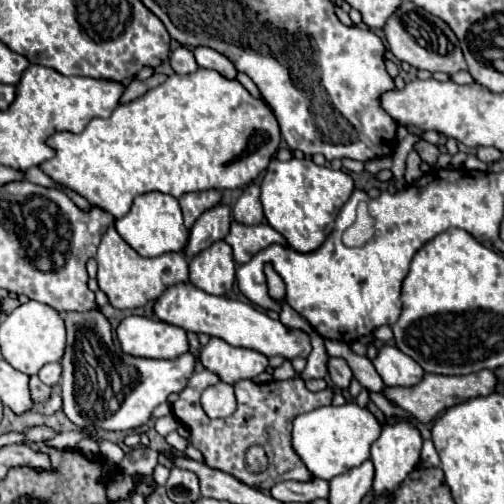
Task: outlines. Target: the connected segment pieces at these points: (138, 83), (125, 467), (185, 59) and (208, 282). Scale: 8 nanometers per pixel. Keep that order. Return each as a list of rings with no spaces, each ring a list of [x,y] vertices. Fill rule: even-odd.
[[[155,74],[155,76],[147,78],[147,80],[133,80],[133,82],[127,86],[125,94],[121,96],[121,104],[127,104],[127,102],[131,102],[131,100],[135,100],[135,98],[143,96],[143,94],[145,94],[145,92],[149,92],[151,88],[159,86],[159,84],[161,84],[165,78],[167,78],[165,74],[163,74],[163,76]]]
[[[133,448],[127,450],[125,458],[119,462],[119,468],[127,474],[139,474],[143,476],[147,482],[151,482],[151,470],[157,466],[157,456],[159,452],[151,450],[151,448]]]
[[[179,46],[177,50],[173,50],[171,54],[171,68],[177,72],[177,74],[191,74],[195,72],[199,66],[195,62],[195,56],[189,48],[183,48]]]
[[[225,240],[213,242],[189,260],[189,280],[207,294],[225,296],[235,282],[235,262]]]

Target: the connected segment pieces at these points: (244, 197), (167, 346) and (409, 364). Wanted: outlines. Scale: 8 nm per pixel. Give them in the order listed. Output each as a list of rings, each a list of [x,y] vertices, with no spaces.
[[[249,184],[233,206],[233,220],[245,226],[259,224],[263,220],[263,206],[259,200],[259,186]]]
[[[147,316],[123,318],[117,326],[117,340],[125,354],[141,358],[171,360],[189,350],[183,328]]]
[[[389,344],[377,350],[373,366],[387,386],[415,386],[415,382],[419,382],[419,378],[425,374],[413,358],[403,354],[397,346]]]

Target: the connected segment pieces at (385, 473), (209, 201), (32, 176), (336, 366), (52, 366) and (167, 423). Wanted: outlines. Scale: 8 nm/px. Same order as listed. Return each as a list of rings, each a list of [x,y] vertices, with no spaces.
[[[399,420],[393,424],[385,424],[381,430],[381,436],[377,438],[377,442],[373,442],[371,446],[371,462],[375,464],[375,482],[373,482],[373,492],[377,496],[385,494],[387,490],[395,490],[395,486],[399,486],[407,474],[417,466],[419,462],[419,452],[423,446],[423,438],[421,432],[417,430],[417,426],[413,426],[411,422]]]
[[[205,190],[205,192],[189,192],[179,198],[183,218],[185,218],[185,228],[191,230],[195,220],[209,208],[217,206],[221,202],[221,192],[219,190]]]
[[[37,166],[35,168],[29,168],[29,170],[24,171],[25,179],[29,182],[35,182],[39,186],[51,186],[51,188],[59,188],[59,184],[51,182],[51,178],[47,178],[47,174],[43,174]]]
[[[329,358],[327,368],[329,368],[329,376],[331,376],[333,384],[341,390],[347,390],[353,380],[353,372],[351,372],[349,364],[343,358]]]
[[[59,362],[46,364],[39,370],[39,378],[45,382],[47,386],[55,386],[60,382],[62,367]]]
[[[163,416],[163,418],[157,418],[157,422],[155,422],[155,430],[157,430],[161,436],[167,436],[169,432],[177,430],[177,426],[179,426],[179,422],[177,422],[173,416]]]

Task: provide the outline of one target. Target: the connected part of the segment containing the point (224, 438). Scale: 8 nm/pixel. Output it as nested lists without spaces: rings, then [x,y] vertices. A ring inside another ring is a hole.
[[[209,370],[195,372],[187,384],[187,388],[179,394],[179,400],[173,404],[173,416],[189,430],[191,444],[199,448],[205,456],[205,464],[211,468],[217,468],[221,472],[229,472],[237,480],[241,480],[247,486],[265,488],[275,486],[277,482],[285,480],[299,480],[305,482],[311,478],[311,472],[303,466],[301,458],[295,454],[291,446],[291,422],[295,416],[311,412],[321,406],[329,406],[333,398],[333,390],[325,388],[321,392],[309,392],[305,388],[305,382],[299,378],[291,378],[285,382],[267,382],[267,384],[255,384],[251,380],[235,382],[235,396],[237,396],[237,410],[229,418],[211,420],[205,410],[199,404],[201,398],[201,374],[207,374]],[[253,444],[265,444],[267,456],[269,456],[269,468],[265,472],[253,474],[245,466],[245,450]]]

